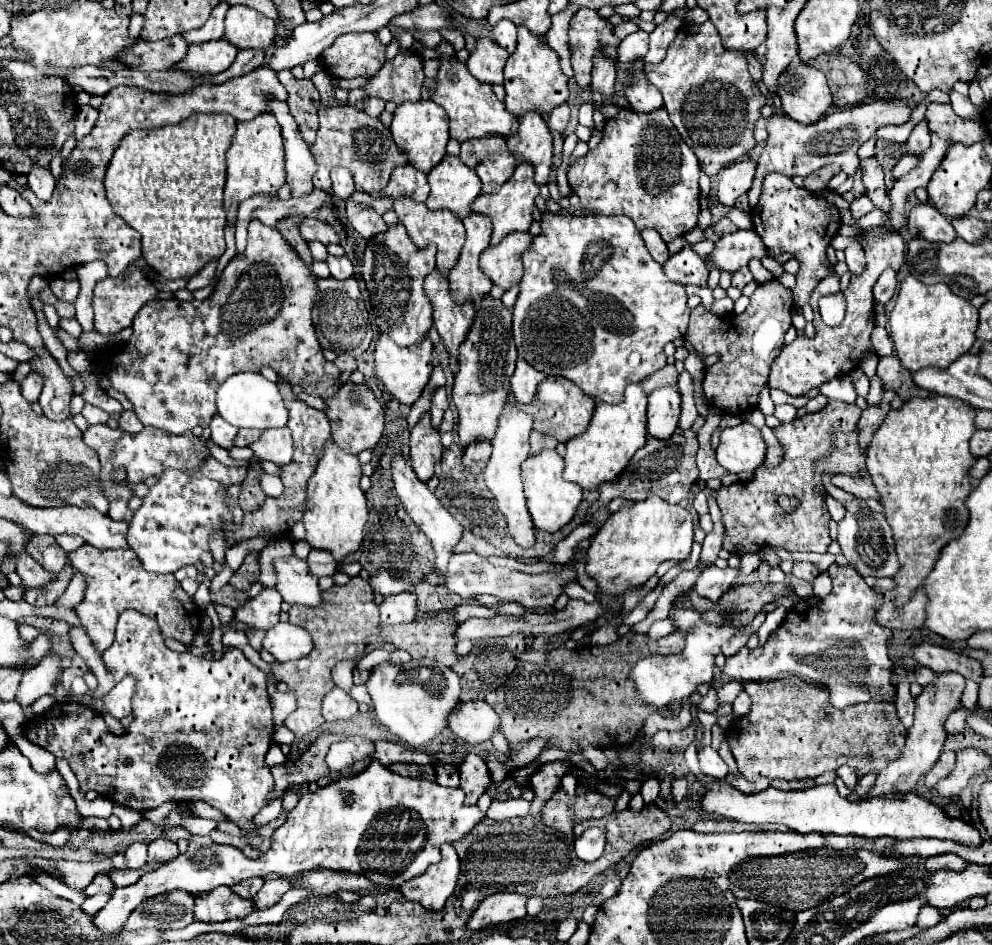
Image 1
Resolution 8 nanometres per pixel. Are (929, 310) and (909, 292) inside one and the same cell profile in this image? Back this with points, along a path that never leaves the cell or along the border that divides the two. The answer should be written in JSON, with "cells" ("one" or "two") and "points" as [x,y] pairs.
{"cells":"one","points":[[922,303]]}

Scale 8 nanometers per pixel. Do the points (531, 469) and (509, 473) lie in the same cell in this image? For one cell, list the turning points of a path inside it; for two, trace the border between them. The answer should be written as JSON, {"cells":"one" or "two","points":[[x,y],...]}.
{"cells":"two","points":[[530,455],[521,464],[521,478],[523,483],[523,492],[526,496],[527,508],[530,512],[531,520],[534,522],[535,528]]}

